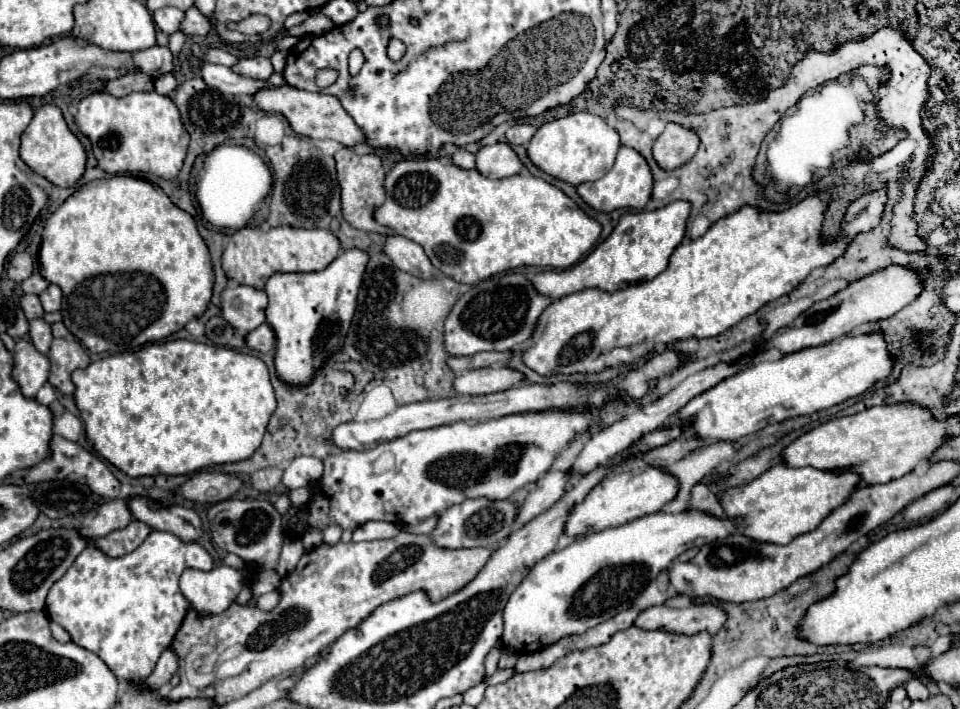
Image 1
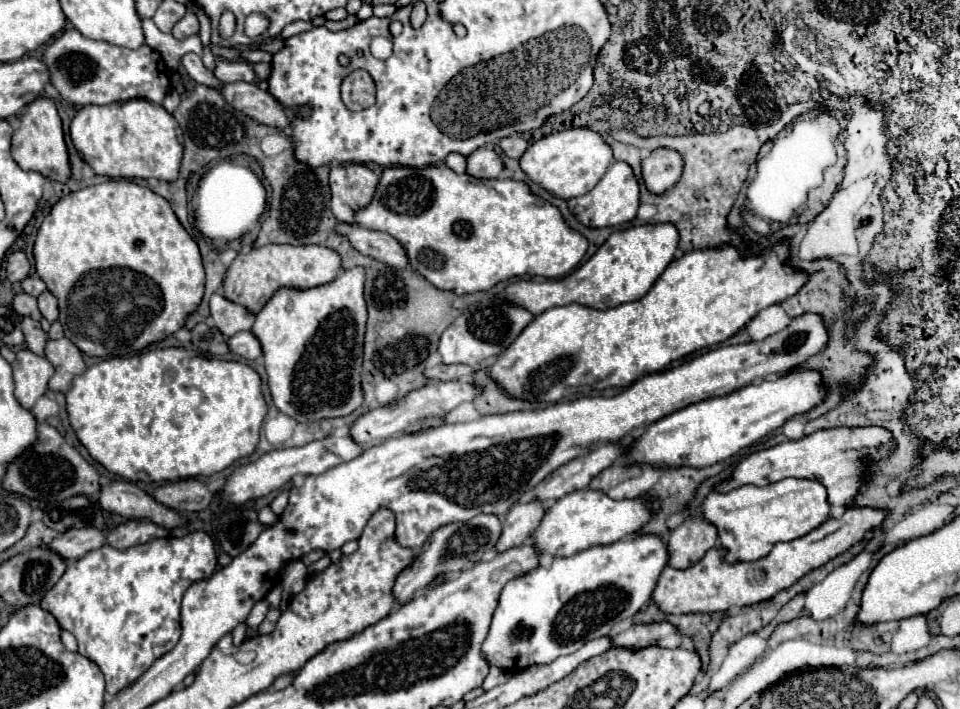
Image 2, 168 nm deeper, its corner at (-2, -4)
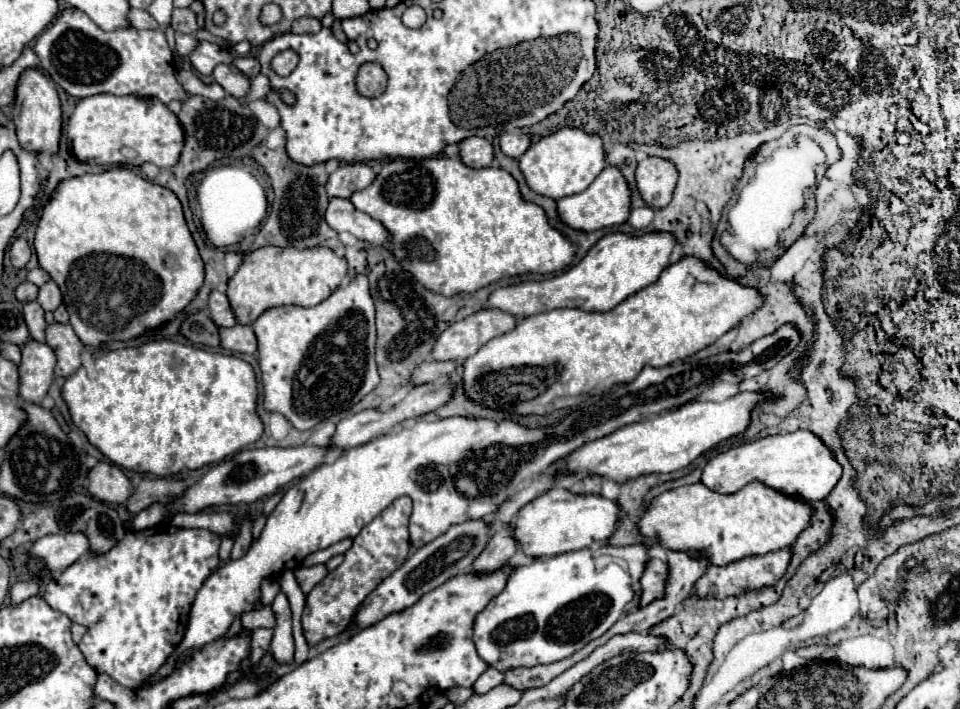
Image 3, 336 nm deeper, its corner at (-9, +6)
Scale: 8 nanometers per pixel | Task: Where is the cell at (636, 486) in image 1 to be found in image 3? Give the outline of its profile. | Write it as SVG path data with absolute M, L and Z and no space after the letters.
M550 488L526 504L514 520L514 536L528 556L556 556L580 548L594 548L604 544L616 530L620 520L620 506L598 494L572 494L564 488Z

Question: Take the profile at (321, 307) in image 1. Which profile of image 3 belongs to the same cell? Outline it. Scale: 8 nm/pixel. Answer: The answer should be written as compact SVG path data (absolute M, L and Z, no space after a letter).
M356 274L316 306L268 308L256 318L252 328L258 336L260 370L264 384L264 408L268 412L284 414L298 430L310 430L326 416L352 408L380 382L374 362L374 342L376 342L374 300L370 296L368 278L364 274Z

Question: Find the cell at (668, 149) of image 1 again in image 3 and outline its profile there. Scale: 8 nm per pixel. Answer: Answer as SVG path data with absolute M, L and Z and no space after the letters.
M648 156L636 168L636 182L644 202L652 208L660 208L672 198L678 182L678 170L666 158Z

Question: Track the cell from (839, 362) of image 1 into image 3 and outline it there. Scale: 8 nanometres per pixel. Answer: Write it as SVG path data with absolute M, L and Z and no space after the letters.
M738 392L724 402L692 402L680 406L670 412L660 412L660 416L642 420L640 424L628 424L628 428L620 428L612 436L604 436L604 440L594 440L592 444L584 444L572 452L572 456L564 458L560 470L580 472L588 470L592 474L612 478L616 482L626 482L640 474L652 472L676 472L678 468L686 468L700 454L708 452L716 444L742 434L748 430L752 420L752 410L770 402L774 398L772 392Z

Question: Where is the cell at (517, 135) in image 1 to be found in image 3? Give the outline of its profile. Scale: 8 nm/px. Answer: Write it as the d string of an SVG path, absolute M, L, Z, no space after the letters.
M504 132L500 136L500 148L506 156L512 156L512 158L520 158L530 146L530 138L522 132Z

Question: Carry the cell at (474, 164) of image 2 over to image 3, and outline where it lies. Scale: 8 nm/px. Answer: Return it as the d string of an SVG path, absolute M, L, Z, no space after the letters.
M468 138L460 142L460 158L470 168L486 168L494 160L494 148L486 138Z

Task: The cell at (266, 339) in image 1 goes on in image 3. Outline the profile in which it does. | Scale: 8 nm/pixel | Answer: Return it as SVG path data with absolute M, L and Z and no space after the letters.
M236 324L232 328L220 328L220 340L226 350L244 352L244 354L256 354L258 340L252 330L252 326Z

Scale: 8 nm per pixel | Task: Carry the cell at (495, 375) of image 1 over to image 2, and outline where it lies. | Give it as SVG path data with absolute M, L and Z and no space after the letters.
M453 380L453 382L427 382L423 388L411 390L409 394L405 394L403 398L369 410L365 414L361 414L351 426L349 426L349 436L353 438L353 442L361 444L361 446L371 446L377 442L383 442L387 438L391 438L393 434L403 434L403 432L411 432L423 426L425 420L429 418L437 418L437 416L445 416L447 412L451 412L453 408L457 408L463 402L473 400L479 394L479 390L469 382L469 380Z

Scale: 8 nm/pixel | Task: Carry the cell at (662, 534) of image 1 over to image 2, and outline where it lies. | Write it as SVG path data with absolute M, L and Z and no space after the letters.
M627 536L609 546L593 546L581 550L573 556L553 557L542 554L539 566L521 578L513 578L501 592L499 604L493 614L493 622L485 642L481 644L481 654L491 666L505 672L517 672L533 664L549 664L563 654L573 654L581 648L581 642L607 636L611 626L631 618L639 608L651 598L659 574L667 566L669 554L667 546L659 536Z

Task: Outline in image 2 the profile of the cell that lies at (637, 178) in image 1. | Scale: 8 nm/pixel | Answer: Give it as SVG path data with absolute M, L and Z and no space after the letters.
M615 162L591 192L587 192L583 196L577 196L577 198L571 198L567 204L569 204L569 210L575 214L575 218L589 228L621 226L621 224L631 222L637 214L639 184L637 184L637 178L635 178L633 170L625 162Z

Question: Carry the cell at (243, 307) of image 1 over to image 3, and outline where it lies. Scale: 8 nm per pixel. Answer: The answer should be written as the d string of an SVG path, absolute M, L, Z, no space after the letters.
M212 290L208 308L210 308L212 320L214 320L218 326L222 326L222 328L232 328L232 326L238 322L236 316L234 316L232 306L230 306L230 302L228 302L228 296L226 296L224 292Z

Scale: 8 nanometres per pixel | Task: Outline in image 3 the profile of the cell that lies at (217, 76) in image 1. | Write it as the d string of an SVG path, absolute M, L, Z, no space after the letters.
M176 32L176 52L186 58L190 56L190 52L200 44L200 40L196 36L190 36L190 34L182 34L182 32Z

